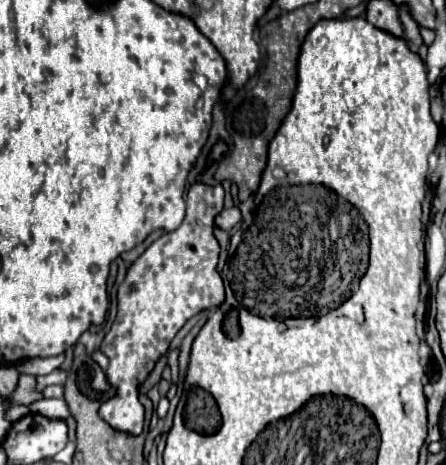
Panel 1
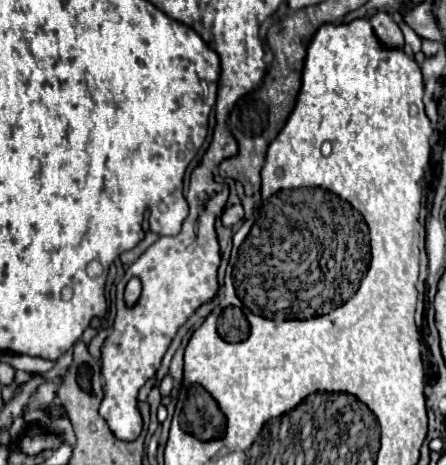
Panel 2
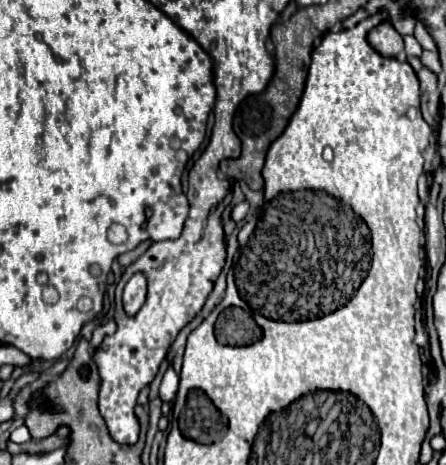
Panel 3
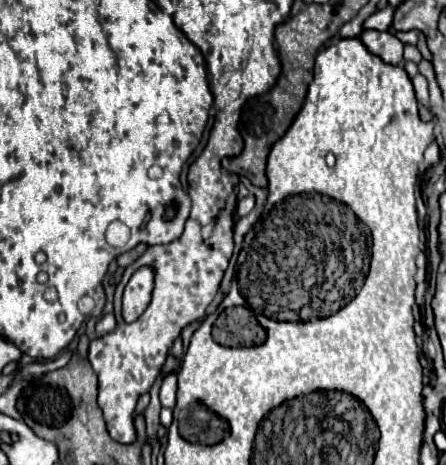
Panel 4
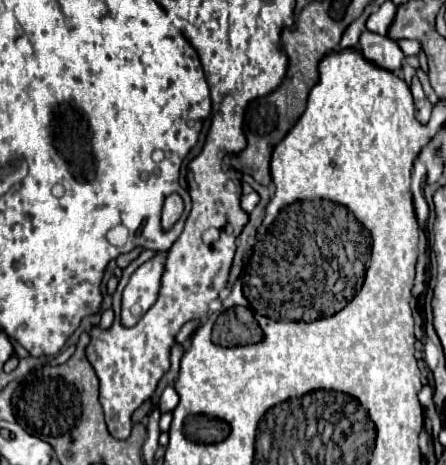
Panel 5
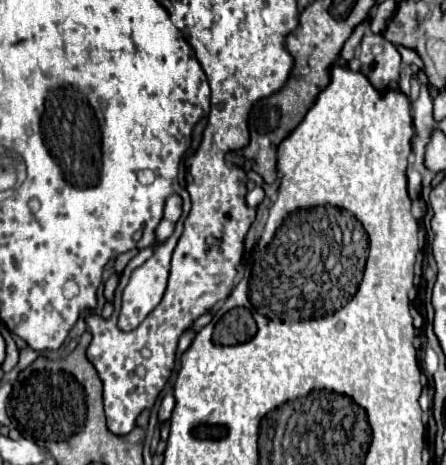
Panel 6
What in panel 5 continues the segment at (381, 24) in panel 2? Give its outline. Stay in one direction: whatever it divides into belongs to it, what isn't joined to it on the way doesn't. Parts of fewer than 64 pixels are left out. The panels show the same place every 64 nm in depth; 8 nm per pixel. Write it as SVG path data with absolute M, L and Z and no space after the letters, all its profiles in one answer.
M368 30L360 36L360 52L374 66L390 72L398 72L404 58L400 46L394 40L388 40L388 36L380 36Z

